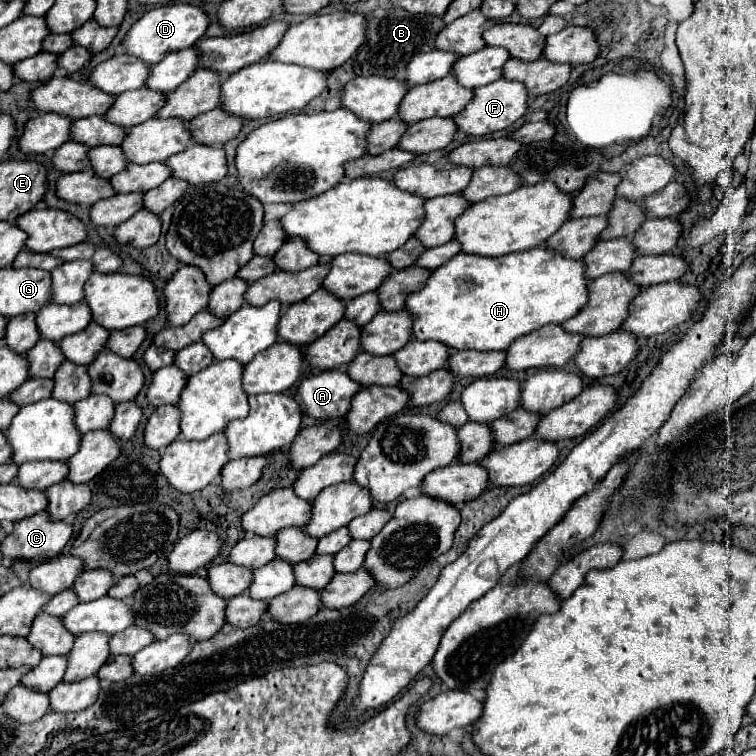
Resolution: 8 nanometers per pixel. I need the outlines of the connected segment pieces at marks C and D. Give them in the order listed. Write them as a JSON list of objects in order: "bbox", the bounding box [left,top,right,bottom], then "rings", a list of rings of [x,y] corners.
[{"bbox":[2,511,72,561],"rings":[[[46,511],[16,523],[14,531],[2,541],[2,553],[12,559],[46,561],[56,557],[72,537],[72,525],[50,521]]]},{"bbox":[124,3,210,65],"rings":[[[188,3],[162,5],[156,9],[150,9],[148,13],[144,13],[142,19],[138,19],[132,25],[132,29],[128,31],[128,35],[124,39],[124,45],[130,55],[142,59],[148,65],[154,65],[158,61],[162,61],[162,57],[166,57],[170,51],[192,47],[198,39],[202,39],[208,25],[210,25],[210,19],[202,7],[188,5]]]}]

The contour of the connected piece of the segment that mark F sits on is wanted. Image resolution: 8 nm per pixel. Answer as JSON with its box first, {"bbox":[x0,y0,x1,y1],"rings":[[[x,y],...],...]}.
{"bbox":[454,79,530,137],"rings":[[[498,79],[490,85],[478,87],[474,91],[474,99],[464,107],[464,111],[460,111],[454,121],[458,125],[460,131],[464,131],[466,135],[474,135],[474,137],[484,137],[490,135],[494,131],[502,131],[514,125],[516,119],[524,117],[528,111],[528,103],[530,103],[530,93],[528,89],[520,83],[520,81],[508,81],[508,79]]]}

